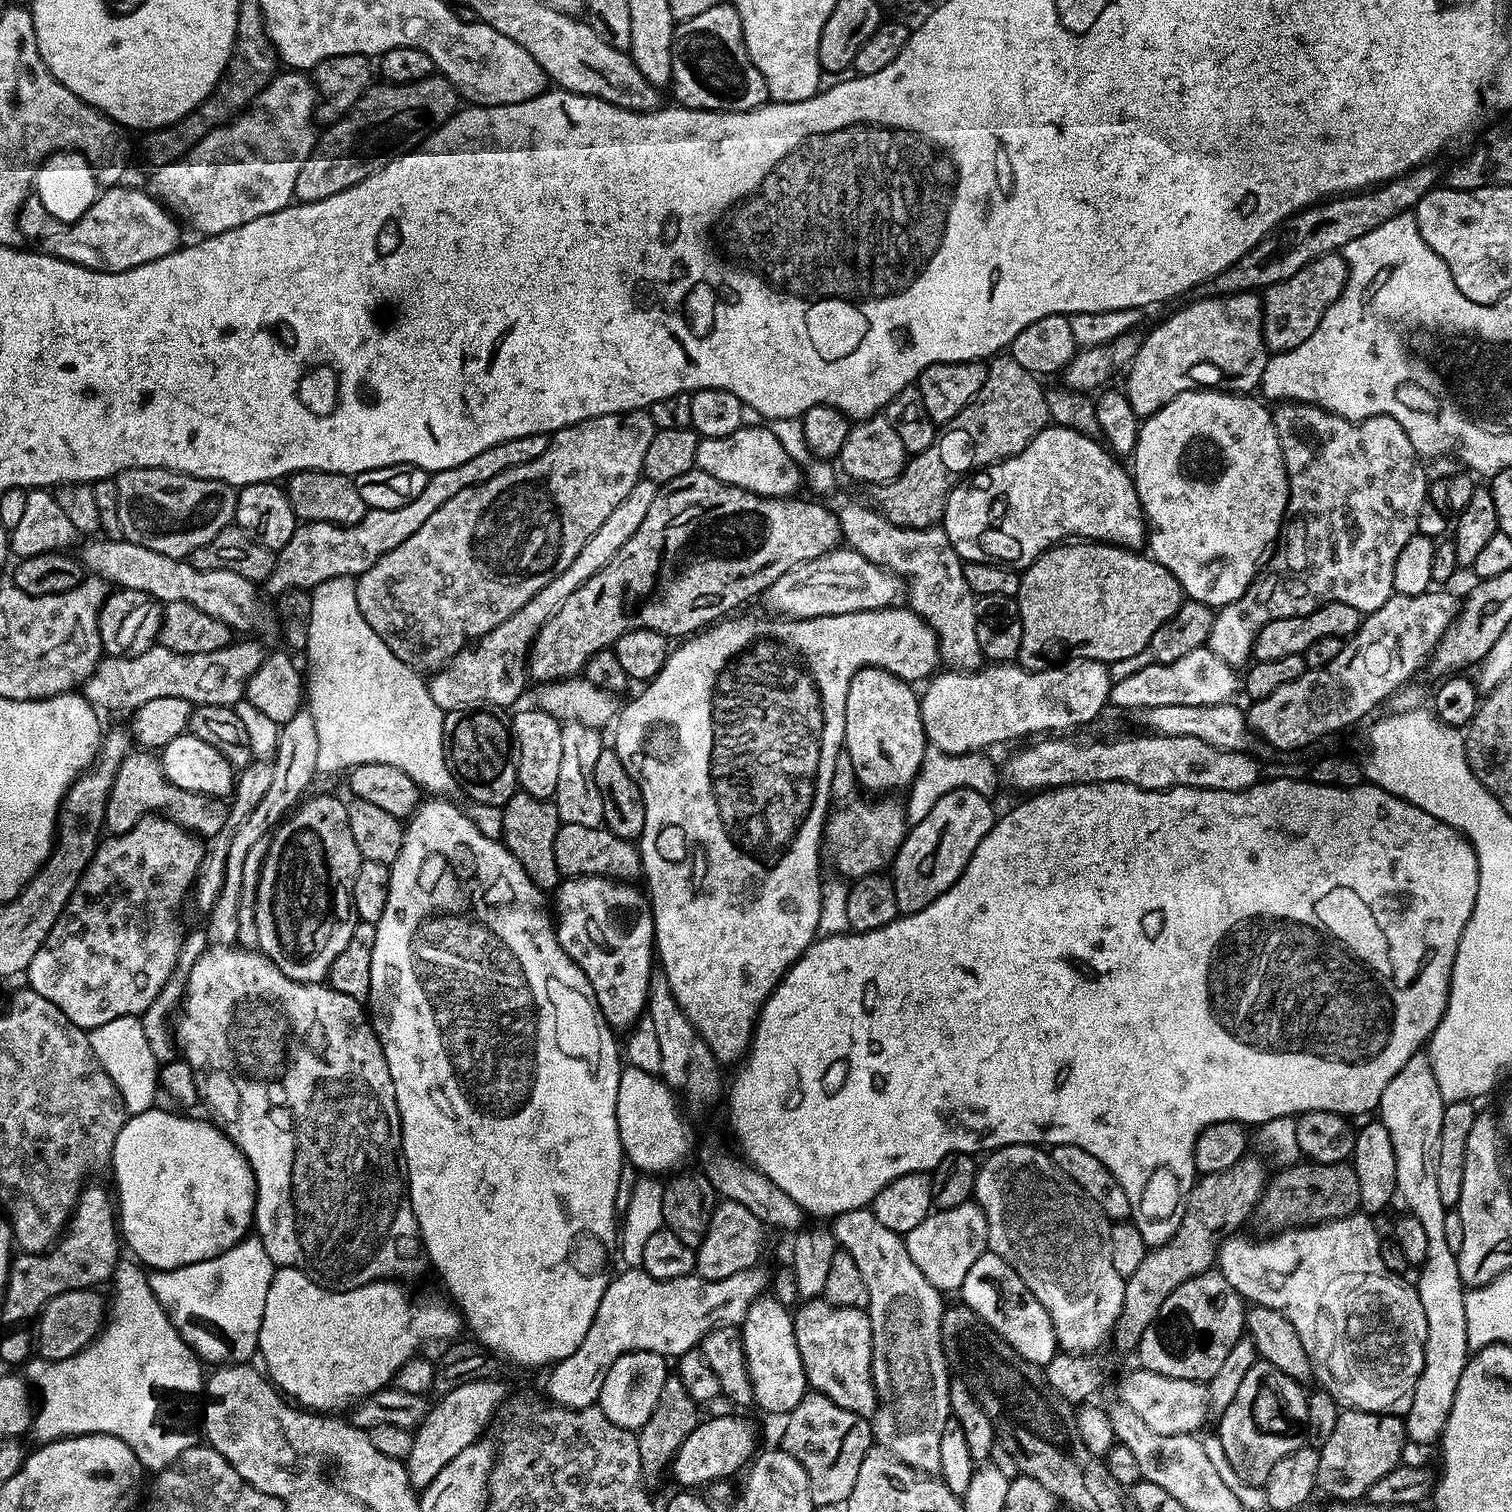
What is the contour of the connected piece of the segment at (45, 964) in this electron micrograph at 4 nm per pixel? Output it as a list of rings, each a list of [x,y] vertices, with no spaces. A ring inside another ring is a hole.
[[[159,814],[144,816],[130,830],[115,833],[108,839],[105,839],[97,847],[96,853],[92,855],[91,862],[80,875],[76,888],[70,894],[68,901],[64,903],[64,909],[60,917],[54,922],[50,934],[42,942],[38,952],[34,954],[34,958],[30,962],[26,973],[26,979],[28,979],[26,980],[27,987],[34,989],[38,994],[42,994],[42,998],[54,1002],[54,1006],[58,1006],[58,1010],[62,1010],[62,1014],[66,1014],[66,1018],[70,1018],[70,1022],[74,1022],[74,1026],[85,1030],[100,1027],[103,1023],[122,1018],[123,1016],[139,1017],[154,1002],[154,998],[158,996],[164,985],[166,985],[167,979],[170,978],[171,972],[175,968],[175,963],[178,962],[179,950],[182,944],[182,929],[180,930],[180,922],[177,914],[174,912],[183,900],[184,894],[186,892],[188,894],[195,885],[196,874],[203,862],[206,851],[205,843],[201,837]]]

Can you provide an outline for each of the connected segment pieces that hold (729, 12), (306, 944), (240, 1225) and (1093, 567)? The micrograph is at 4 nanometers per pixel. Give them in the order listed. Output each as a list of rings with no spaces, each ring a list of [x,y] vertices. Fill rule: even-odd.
[[[721,2],[718,6],[710,6],[710,10],[698,14],[698,18],[677,23],[676,35],[672,38],[672,84],[680,99],[677,101],[685,108],[749,112],[752,108],[760,108],[769,103],[768,83],[750,58],[742,30],[742,18],[731,3]]]
[[[316,796],[313,800],[306,800],[307,799],[305,799],[303,803],[301,803],[299,807],[297,807],[295,811],[293,811],[291,815],[289,815],[287,819],[285,819],[283,823],[275,829],[275,831],[277,830],[276,833],[274,833],[275,831],[271,833],[268,853],[265,854],[264,865],[261,867],[260,872],[260,881],[257,886],[257,945],[259,951],[263,952],[269,960],[272,960],[274,964],[278,966],[278,970],[282,970],[282,972],[286,974],[286,978],[297,980],[300,984],[318,984],[327,977],[330,966],[334,962],[334,958],[338,958],[338,953],[346,947],[346,942],[350,942],[350,934],[352,933],[352,926],[354,923],[354,913],[352,911],[352,891],[354,890],[354,878],[358,874],[362,861],[358,846],[354,846],[354,834],[350,834],[347,803],[345,803],[343,799],[341,801],[335,800],[332,796]]]
[[[153,1106],[151,1109],[144,1113],[138,1113],[136,1115],[129,1115],[127,1119],[125,1119],[124,1125],[122,1126],[122,1130],[118,1134],[118,1138],[114,1142],[114,1154],[112,1155],[112,1162],[110,1165],[111,1175],[116,1175],[116,1192],[114,1188],[114,1196],[118,1201],[118,1232],[122,1237],[123,1243],[126,1245],[127,1251],[128,1248],[133,1257],[145,1269],[153,1270],[156,1269],[158,1271],[168,1271],[172,1270],[176,1267],[184,1267],[188,1266],[192,1263],[200,1263],[206,1259],[212,1259],[215,1256],[222,1254],[226,1250],[230,1250],[233,1246],[237,1244],[238,1241],[245,1239],[249,1235],[250,1229],[254,1224],[254,1213],[256,1211],[256,1179],[254,1178],[254,1174],[252,1173],[252,1167],[248,1164],[248,1159],[237,1150],[236,1145],[232,1143],[231,1140],[228,1139],[227,1136],[224,1135],[223,1132],[220,1131],[219,1127],[215,1123],[207,1124],[204,1120],[191,1120],[188,1116],[179,1116],[176,1112],[159,1112],[159,1107]]]
[[[1061,542],[1053,547],[1047,548],[1042,555],[1023,569],[1020,578],[1020,589],[1014,597],[1014,604],[1020,607],[1018,619],[1022,626],[1022,642],[1020,643],[1020,654],[1018,657],[1019,667],[1028,669],[1029,672],[1040,672],[1043,668],[1059,666],[1070,660],[1101,660],[1103,664],[1113,664],[1122,658],[1134,658],[1144,648],[1147,648],[1150,638],[1154,638],[1154,630],[1162,626],[1180,609],[1186,597],[1180,583],[1151,555],[1141,554],[1131,548],[1121,548],[1119,544],[1106,544],[1103,542]]]

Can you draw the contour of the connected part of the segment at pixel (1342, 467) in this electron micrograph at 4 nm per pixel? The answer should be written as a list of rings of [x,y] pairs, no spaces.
[[[1280,402],[1275,405],[1272,412],[1272,421],[1276,423],[1276,433],[1280,439],[1280,449],[1284,459],[1284,469],[1288,475],[1288,508],[1284,511],[1282,543],[1275,549],[1274,555],[1271,557],[1271,560],[1273,559],[1273,572],[1269,576],[1264,574],[1253,580],[1252,585],[1242,594],[1242,598],[1225,604],[1216,612],[1214,626],[1210,630],[1210,638],[1206,645],[1219,660],[1237,670],[1243,669],[1253,659],[1254,638],[1262,630],[1262,626],[1266,626],[1278,618],[1294,618],[1302,614],[1310,614],[1314,610],[1334,602],[1354,606],[1354,610],[1358,610],[1362,614],[1386,606],[1388,599],[1394,595],[1394,566],[1398,562],[1398,556],[1402,554],[1402,548],[1410,542],[1410,538],[1417,535],[1419,511],[1422,510],[1424,502],[1429,499],[1430,476],[1428,480],[1423,466],[1420,465],[1422,457],[1417,448],[1412,445],[1412,437],[1409,432],[1393,416],[1371,416],[1369,420],[1357,422],[1336,416],[1333,412],[1316,407],[1315,404]]]

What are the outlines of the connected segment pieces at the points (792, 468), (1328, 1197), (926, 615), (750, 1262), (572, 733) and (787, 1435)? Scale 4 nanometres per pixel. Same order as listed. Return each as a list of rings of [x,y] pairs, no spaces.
[[[742,426],[734,430],[734,434],[726,434],[722,438],[701,439],[696,455],[696,468],[711,476],[733,484],[739,488],[745,488],[751,492],[757,492],[760,496],[791,497],[800,488],[802,482],[802,469],[790,454],[778,442],[771,427],[748,428]]]
[[[1300,1162],[1293,1168],[1284,1168],[1267,1181],[1260,1200],[1256,1203],[1255,1219],[1260,1219],[1272,1234],[1290,1228],[1323,1224],[1325,1220],[1341,1220],[1360,1208],[1358,1174],[1351,1163],[1313,1164]]]
[[[844,504],[838,508],[840,531],[847,547],[870,562],[891,569],[897,577],[909,576],[908,584],[906,580],[907,607],[935,629],[940,639],[940,659],[945,665],[956,670],[981,667],[980,639],[976,633],[978,600],[966,586],[964,564],[943,527],[897,527],[897,524],[877,512],[875,507],[865,504]]]
[[[721,1199],[710,1218],[706,1238],[702,1238],[700,1247],[696,1249],[696,1272],[703,1280],[721,1280],[730,1278],[730,1274],[738,1274],[738,1270],[757,1267],[764,1252],[764,1232],[766,1225],[750,1214],[746,1206]]]
[[[569,720],[562,727],[562,767],[558,769],[554,803],[565,824],[595,828],[604,824],[604,799],[594,782],[594,766],[598,763],[598,754],[602,754],[606,746],[600,734],[600,728],[592,728],[581,720]]]
[[[809,1390],[785,1420],[788,1421],[784,1424],[782,1447],[806,1470],[813,1505],[847,1502],[858,1479],[862,1458],[874,1446],[874,1428],[869,1417],[854,1414],[826,1398],[826,1394]]]

